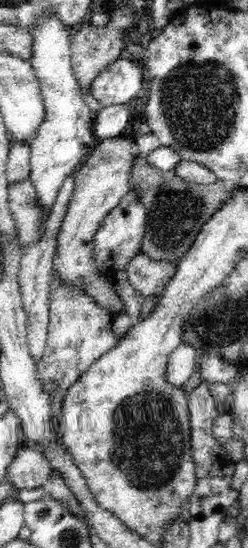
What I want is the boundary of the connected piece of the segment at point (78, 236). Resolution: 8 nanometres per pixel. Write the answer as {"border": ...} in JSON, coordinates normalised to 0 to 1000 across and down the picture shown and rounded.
{"border":[[[520,239],[488,250],[395,255],[395,263],[359,277],[310,308],[306,332],[278,361],[262,391],[246,398],[226,464],[210,478],[210,505],[230,518],[294,529],[294,536],[359,540],[387,555],[431,562],[448,571],[500,571],[500,551],[452,527],[444,511],[411,502],[383,485],[379,453],[383,427],[419,396],[464,381],[492,359],[528,345],[524,314],[532,299],[556,288],[532,270],[544,246]]]}

